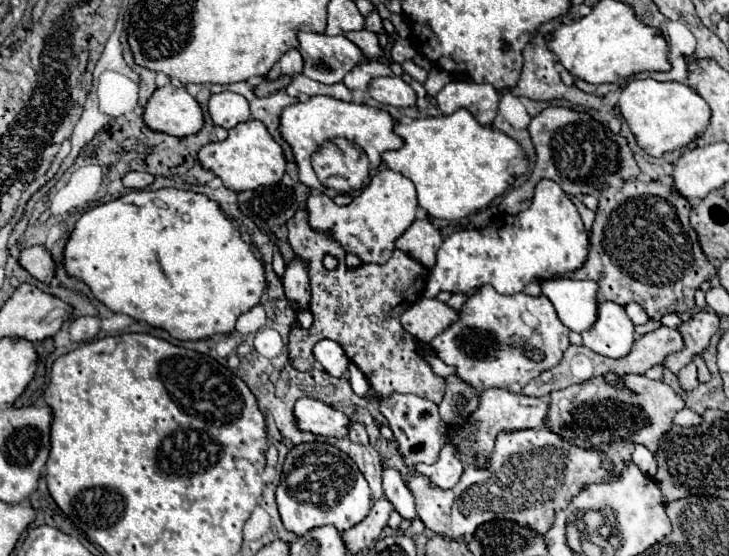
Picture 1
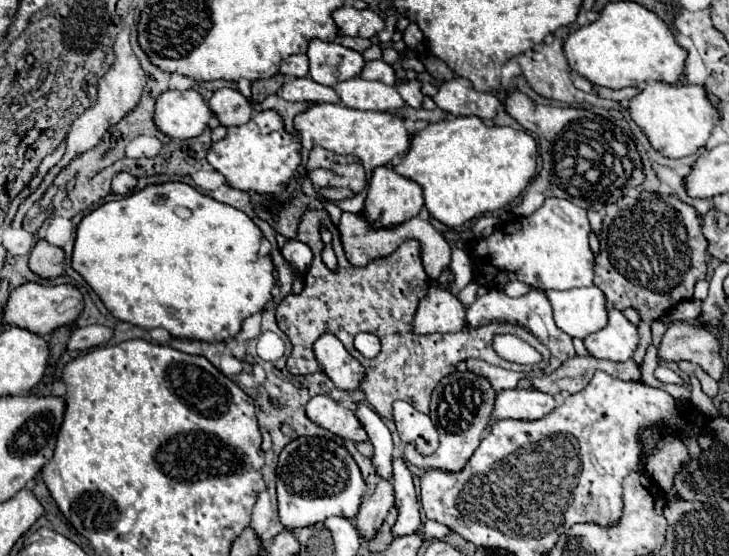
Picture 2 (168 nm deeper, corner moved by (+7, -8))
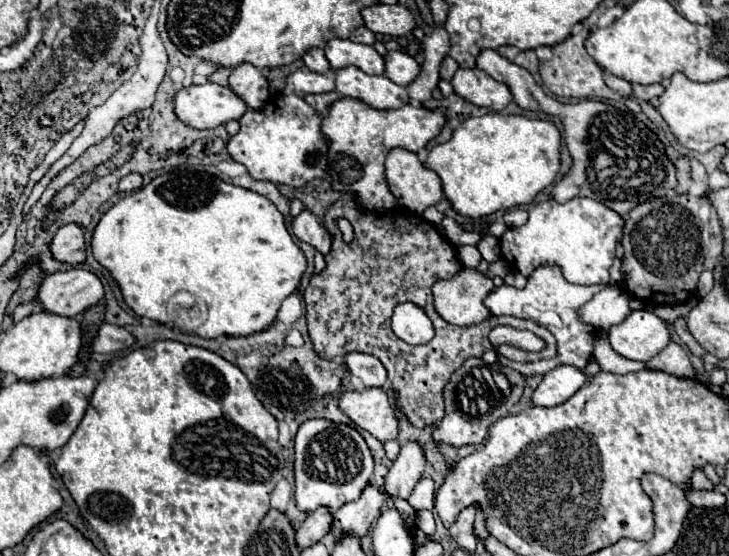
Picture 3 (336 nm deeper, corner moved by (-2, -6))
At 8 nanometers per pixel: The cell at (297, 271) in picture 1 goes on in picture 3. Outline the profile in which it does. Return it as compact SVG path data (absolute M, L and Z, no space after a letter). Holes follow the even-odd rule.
M303 210L295 218L295 222L293 222L293 234L297 236L297 240L311 244L323 256L331 250L331 236L327 234L327 230L323 230L321 220L317 216L313 216L311 212L307 212L307 210Z

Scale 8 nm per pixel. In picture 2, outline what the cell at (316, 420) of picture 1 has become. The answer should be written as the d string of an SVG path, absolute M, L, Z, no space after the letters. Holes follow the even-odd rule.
M314 396L306 404L306 414L312 422L316 422L322 428L328 428L330 432L348 438L352 442L364 442L368 440L366 430L362 428L360 420L356 418L356 412L342 402L332 400L330 396Z

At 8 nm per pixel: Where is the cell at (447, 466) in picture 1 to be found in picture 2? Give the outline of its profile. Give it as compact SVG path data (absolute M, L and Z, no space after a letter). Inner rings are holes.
M454 372L444 376L432 392L430 402L430 418L440 434L440 446L434 454L422 456L414 446L406 446L404 454L410 464L420 468L436 468L448 472L460 472L464 464L470 460L474 450L480 444L480 438L490 426L490 412L494 410L496 390L484 376L474 376L474 372Z

